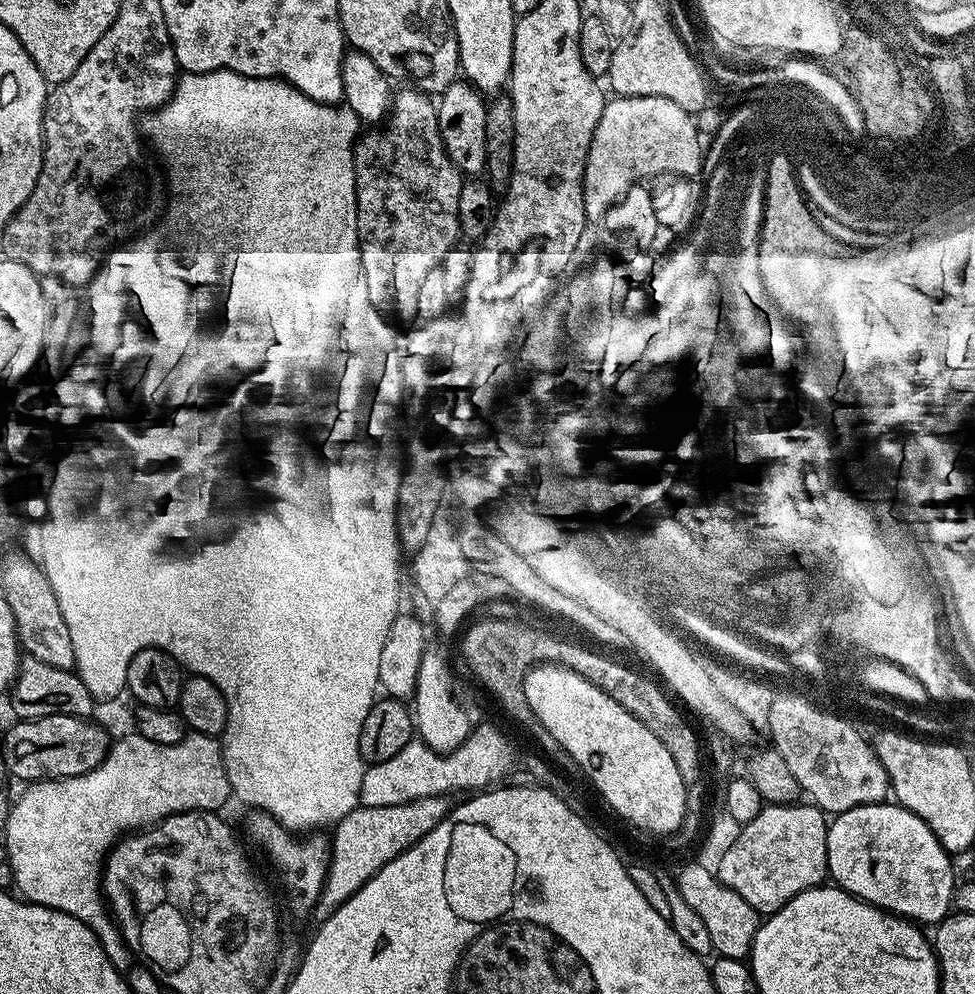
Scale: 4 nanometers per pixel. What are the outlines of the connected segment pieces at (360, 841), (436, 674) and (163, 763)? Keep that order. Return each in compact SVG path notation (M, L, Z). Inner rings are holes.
M431 796L398 806L366 807L360 805L346 814L334 826L330 838L328 877L319 901L312 907L311 919L321 924L334 909L344 904L363 886L365 880L376 876L382 866L412 848L443 821L449 811L449 799L445 796ZM361 872L361 876L359 874Z
M433 646L427 647L417 669L417 682L412 697L414 726L419 739L444 755L457 749L472 729L472 721L458 704L453 688L452 672L445 658Z
M189 731L174 745L158 745L157 742L150 742L149 739L137 734L121 735L111 745L105 756L104 763L98 765L96 769L92 769L88 773L84 773L78 777L67 777L65 780L40 780L36 783L29 783L24 789L26 789L25 792L17 800L15 797L14 803L9 810L9 820L6 822L5 830L2 833L4 844L8 847L6 861L13 868L15 887L17 889L20 888L21 892L19 892L19 895L25 901L33 904L41 904L47 908L58 910L62 914L70 914L74 918L78 918L78 922L85 924L98 938L98 942L102 946L102 950L106 950L106 958L110 958L114 970L118 970L121 974L129 972L134 965L134 952L124 940L124 936L120 933L116 921L112 919L112 914L105 901L102 887L102 873L108 859L108 853L111 852L112 846L117 840L135 833L137 830L147 830L159 824L160 821L166 819L168 816L173 816L179 812L216 812L220 810L220 807L227 800L230 800L232 796L232 787L226 774L221 741L215 736L203 736L202 733L194 731Z

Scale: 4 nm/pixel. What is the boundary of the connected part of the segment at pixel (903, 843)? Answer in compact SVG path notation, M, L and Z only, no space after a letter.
M895 802L863 804L851 808L839 813L828 825L827 875L836 879L833 880L835 887L843 888L875 908L883 908L894 916L920 926L939 924L953 907L958 879L952 873L952 860L953 857L940 845L930 826Z

